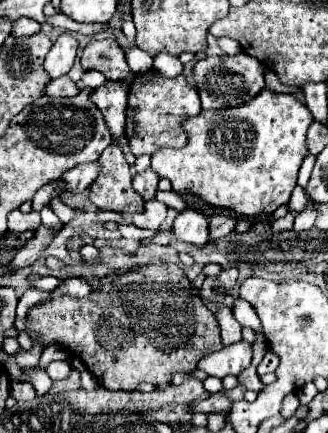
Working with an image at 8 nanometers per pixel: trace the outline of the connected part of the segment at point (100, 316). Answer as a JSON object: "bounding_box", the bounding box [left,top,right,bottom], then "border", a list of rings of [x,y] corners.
{"bounding_box":[17,262,223,390],"border":[[[155,262],[149,266],[141,266],[137,270],[115,272],[111,276],[101,278],[101,288],[93,290],[87,298],[69,298],[61,296],[57,300],[49,300],[37,304],[27,314],[27,328],[39,332],[43,336],[41,342],[33,342],[29,352],[21,350],[17,354],[17,362],[21,366],[37,366],[41,358],[41,350],[47,344],[59,342],[65,344],[71,356],[81,358],[85,368],[95,376],[97,384],[107,390],[141,390],[141,384],[151,386],[167,386],[173,380],[173,374],[189,374],[197,368],[197,362],[223,348],[219,336],[219,322],[209,312],[209,308],[201,302],[195,290],[173,290],[173,272],[163,272],[163,264]]]}

